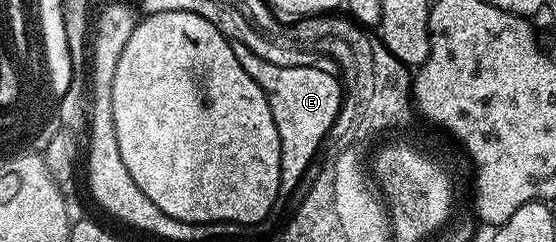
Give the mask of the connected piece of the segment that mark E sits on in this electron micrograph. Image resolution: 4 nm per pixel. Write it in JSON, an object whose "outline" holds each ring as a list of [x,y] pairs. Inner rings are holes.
{"outline":[[[232,43],[232,48],[234,57],[238,57],[238,65],[254,77],[268,98],[280,142],[280,199],[286,201],[295,193],[296,186],[305,182],[304,174],[312,158],[319,153],[324,138],[336,127],[336,118],[342,108],[341,80],[322,69],[310,69],[306,65],[270,65],[270,61],[262,61],[258,53],[246,49],[241,43]]]}

